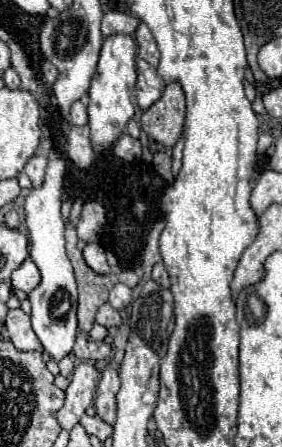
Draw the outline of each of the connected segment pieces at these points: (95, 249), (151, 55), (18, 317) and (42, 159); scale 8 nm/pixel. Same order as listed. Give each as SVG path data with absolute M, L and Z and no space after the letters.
M86 244L84 248L84 260L86 264L98 272L98 274L108 274L110 272L110 266L106 262L106 254L104 254L104 248L100 244Z
M140 24L138 30L134 32L134 38L136 38L136 44L138 44L138 58L146 60L150 66L158 66L160 62L160 52L158 52L158 46L156 46L156 40L152 36L152 32L148 30L146 24Z
M20 308L8 312L6 330L8 330L10 342L18 350L42 350L42 344L30 326L30 316L24 314Z
M32 156L30 160L28 160L28 164L24 166L24 174L32 180L32 184L34 186L40 186L42 184L42 180L44 180L44 170L46 170L46 156Z

